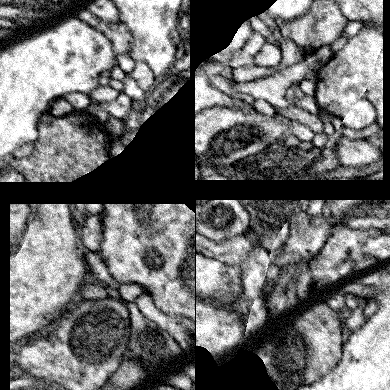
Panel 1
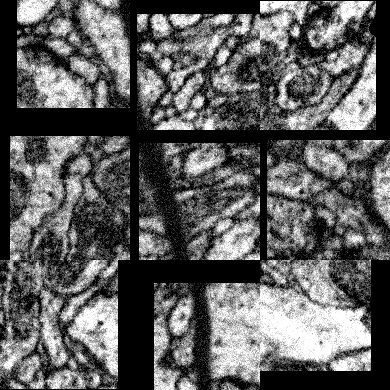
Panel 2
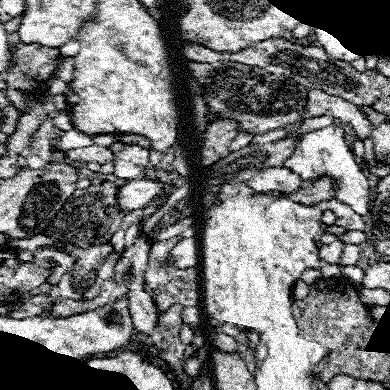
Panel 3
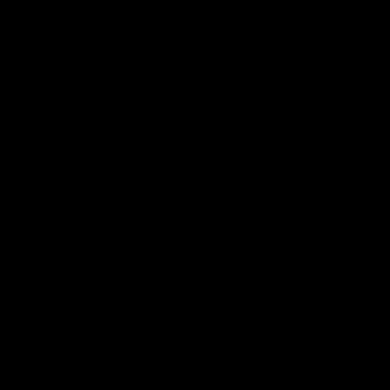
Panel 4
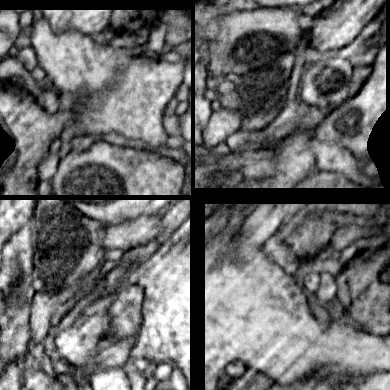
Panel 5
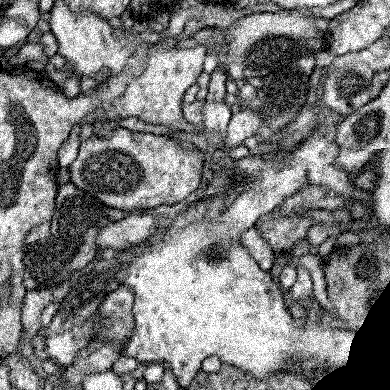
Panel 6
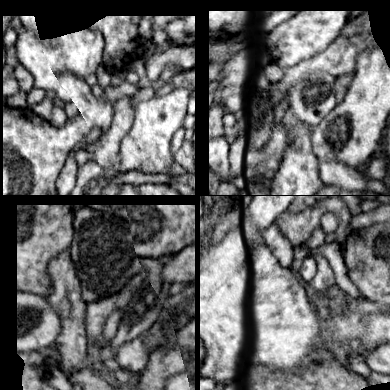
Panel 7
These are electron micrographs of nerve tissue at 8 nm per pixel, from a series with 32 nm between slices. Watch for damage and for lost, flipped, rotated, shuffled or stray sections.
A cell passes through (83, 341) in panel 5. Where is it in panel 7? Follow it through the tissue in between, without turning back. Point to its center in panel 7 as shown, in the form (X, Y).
(131, 358)

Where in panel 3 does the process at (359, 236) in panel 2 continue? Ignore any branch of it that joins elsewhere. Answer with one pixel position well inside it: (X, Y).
(193, 366)

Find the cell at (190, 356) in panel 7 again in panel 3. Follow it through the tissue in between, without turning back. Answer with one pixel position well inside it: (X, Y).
(281, 179)

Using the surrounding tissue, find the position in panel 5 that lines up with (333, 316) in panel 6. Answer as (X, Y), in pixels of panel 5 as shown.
(357, 320)

